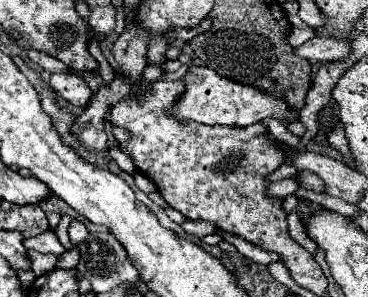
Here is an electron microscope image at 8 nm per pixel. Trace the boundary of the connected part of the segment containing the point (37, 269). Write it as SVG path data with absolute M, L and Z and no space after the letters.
M33 250L29 254L31 254L31 270L35 272L35 276L41 276L41 274L55 270L55 262L57 262L55 254L39 254Z

